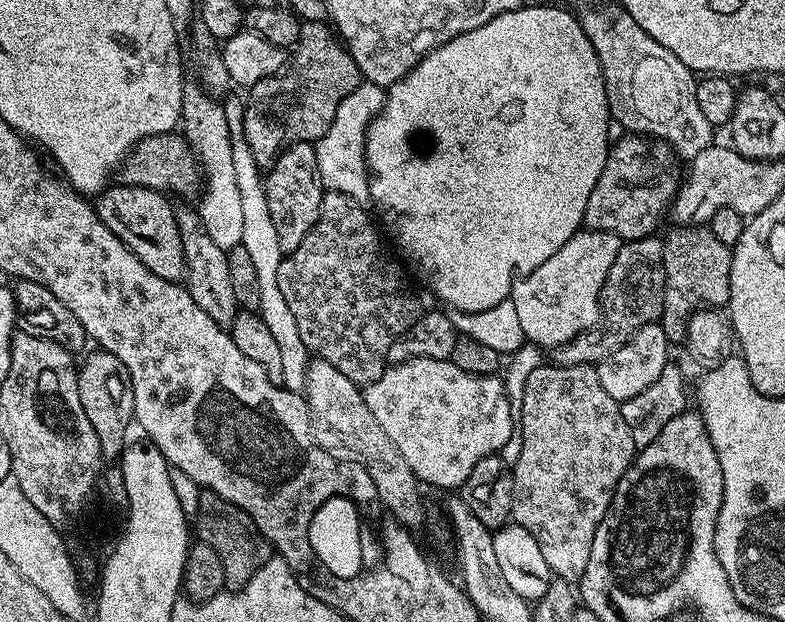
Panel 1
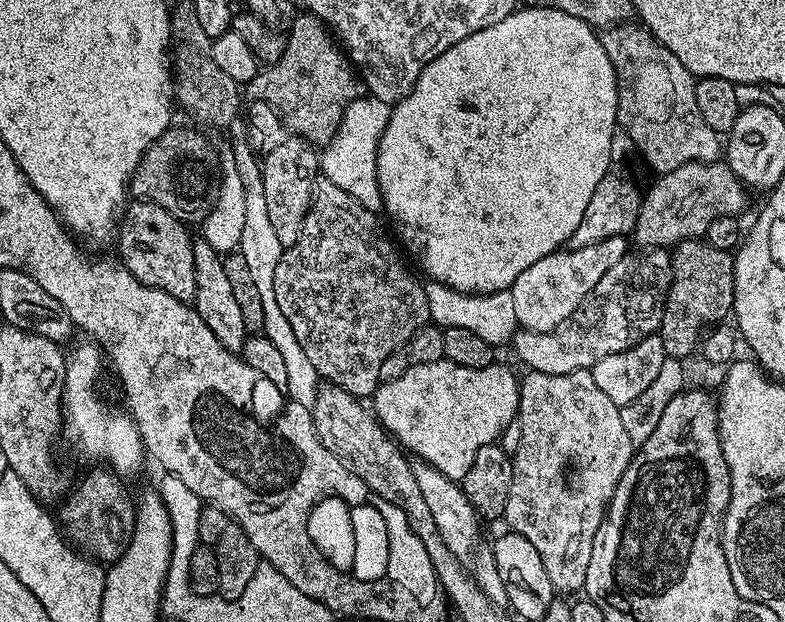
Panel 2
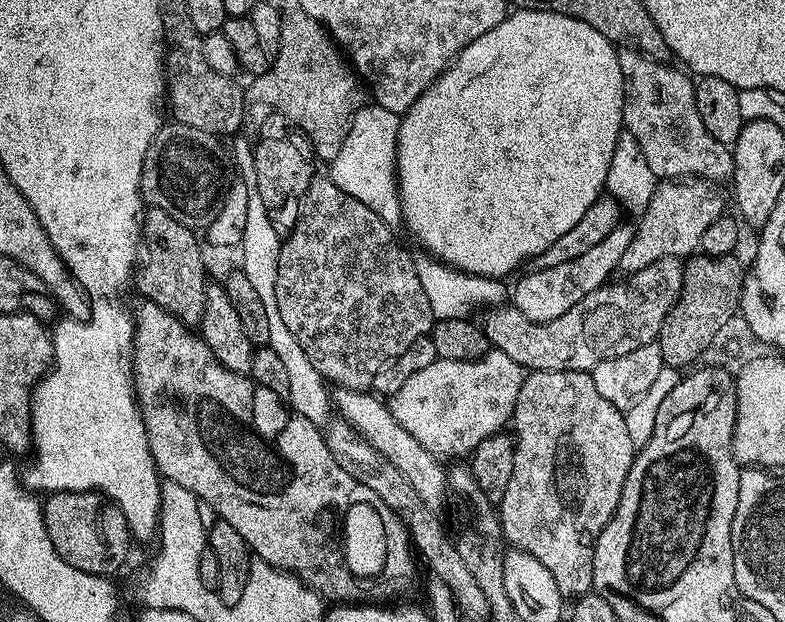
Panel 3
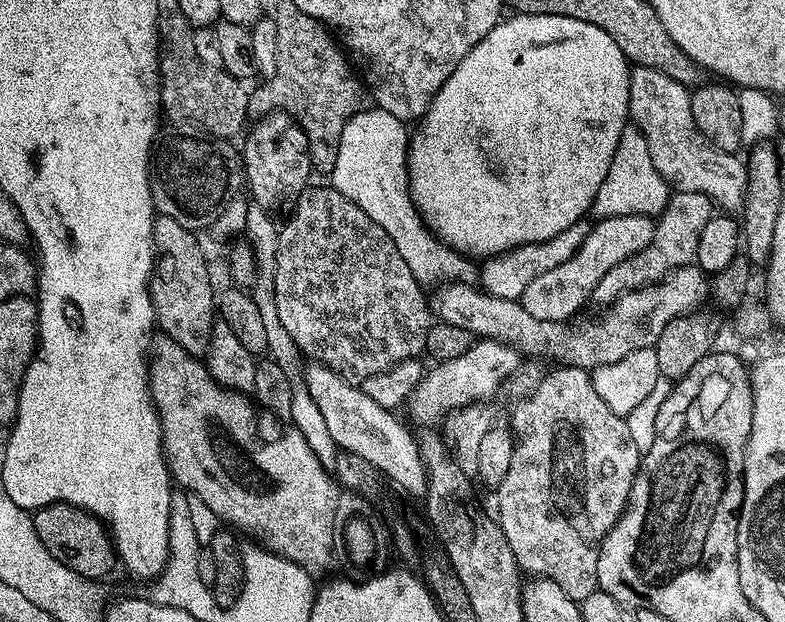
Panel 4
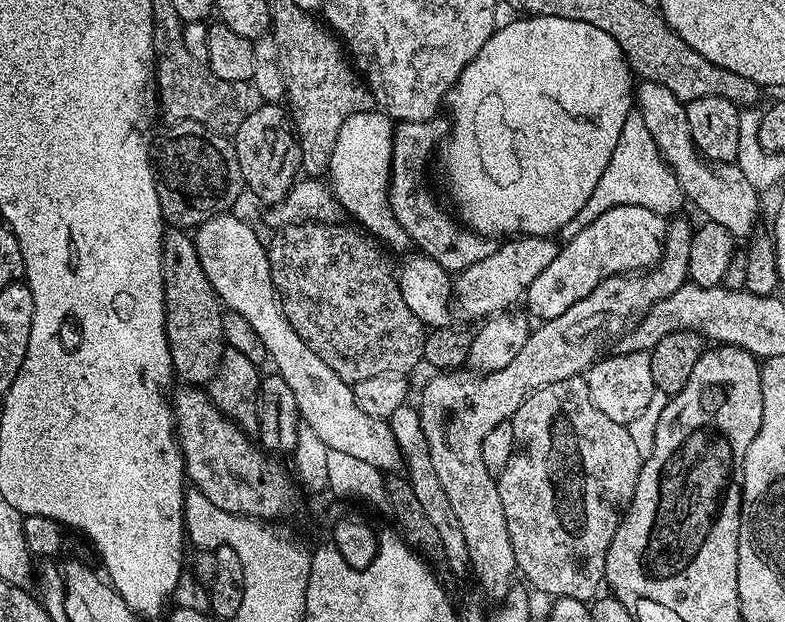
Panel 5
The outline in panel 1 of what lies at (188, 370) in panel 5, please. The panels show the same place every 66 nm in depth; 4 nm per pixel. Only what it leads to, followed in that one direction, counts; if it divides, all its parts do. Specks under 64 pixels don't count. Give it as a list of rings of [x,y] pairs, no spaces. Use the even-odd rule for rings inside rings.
[[[116,182],[95,197],[94,207],[98,218],[102,218],[104,224],[110,226],[110,230],[114,230],[116,237],[136,255],[138,262],[142,262],[146,270],[150,270],[150,274],[158,274],[158,278],[180,282],[185,279],[186,258],[182,254],[182,234],[178,234],[176,208],[171,202],[173,203],[165,193]]]

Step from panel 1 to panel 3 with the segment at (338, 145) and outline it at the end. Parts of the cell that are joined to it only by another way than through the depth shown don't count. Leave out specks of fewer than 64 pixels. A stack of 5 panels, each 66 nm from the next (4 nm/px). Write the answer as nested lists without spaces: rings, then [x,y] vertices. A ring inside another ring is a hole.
[[[375,102],[365,103],[352,115],[346,138],[342,142],[342,150],[338,150],[338,158],[330,162],[330,178],[338,190],[350,194],[350,198],[358,198],[362,206],[374,210],[382,222],[389,226],[401,223],[400,195],[396,185],[396,142],[400,116],[386,110]]]

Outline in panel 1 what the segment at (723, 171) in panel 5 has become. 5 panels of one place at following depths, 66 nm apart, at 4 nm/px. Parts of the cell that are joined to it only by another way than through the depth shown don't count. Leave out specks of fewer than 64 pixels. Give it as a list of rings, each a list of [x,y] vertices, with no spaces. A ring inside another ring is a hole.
[[[619,3],[600,4],[597,8],[588,8],[578,16],[586,38],[590,38],[590,46],[594,46],[594,54],[598,54],[598,62],[602,66],[606,98],[608,99],[608,114],[613,121],[616,120],[624,127],[623,131],[656,142],[663,142],[677,157],[691,162],[695,156],[702,154],[702,150],[713,147],[712,132],[714,125],[706,122],[702,109],[698,107],[698,94],[696,93],[697,77],[683,64],[666,46],[658,46],[634,18],[630,18],[627,10]]]

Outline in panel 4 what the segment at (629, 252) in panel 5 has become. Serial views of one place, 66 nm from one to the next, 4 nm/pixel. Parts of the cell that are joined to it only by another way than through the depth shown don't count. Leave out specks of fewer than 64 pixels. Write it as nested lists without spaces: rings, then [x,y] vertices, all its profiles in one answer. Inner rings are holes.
[[[622,214],[614,218],[596,220],[588,229],[588,236],[572,258],[566,258],[562,266],[541,274],[526,286],[519,302],[526,314],[534,314],[534,318],[568,322],[577,315],[576,312],[584,303],[589,303],[598,282],[602,282],[602,274],[610,270],[610,266],[618,266],[626,258],[638,254],[654,238],[656,225],[653,217],[638,214]]]

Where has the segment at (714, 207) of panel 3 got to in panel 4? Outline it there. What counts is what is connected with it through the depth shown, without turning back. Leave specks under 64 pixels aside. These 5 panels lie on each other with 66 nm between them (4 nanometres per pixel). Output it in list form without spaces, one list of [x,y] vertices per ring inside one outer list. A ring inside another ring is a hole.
[[[673,191],[668,198],[668,204],[655,217],[654,238],[638,254],[618,262],[618,266],[610,266],[606,274],[602,274],[602,282],[591,294],[593,301],[597,300],[600,306],[613,304],[622,294],[633,292],[636,288],[647,288],[649,284],[663,280],[669,272],[677,268],[689,267],[695,261],[698,234],[702,234],[702,226],[710,222],[714,215],[712,199],[706,194],[697,192]]]

